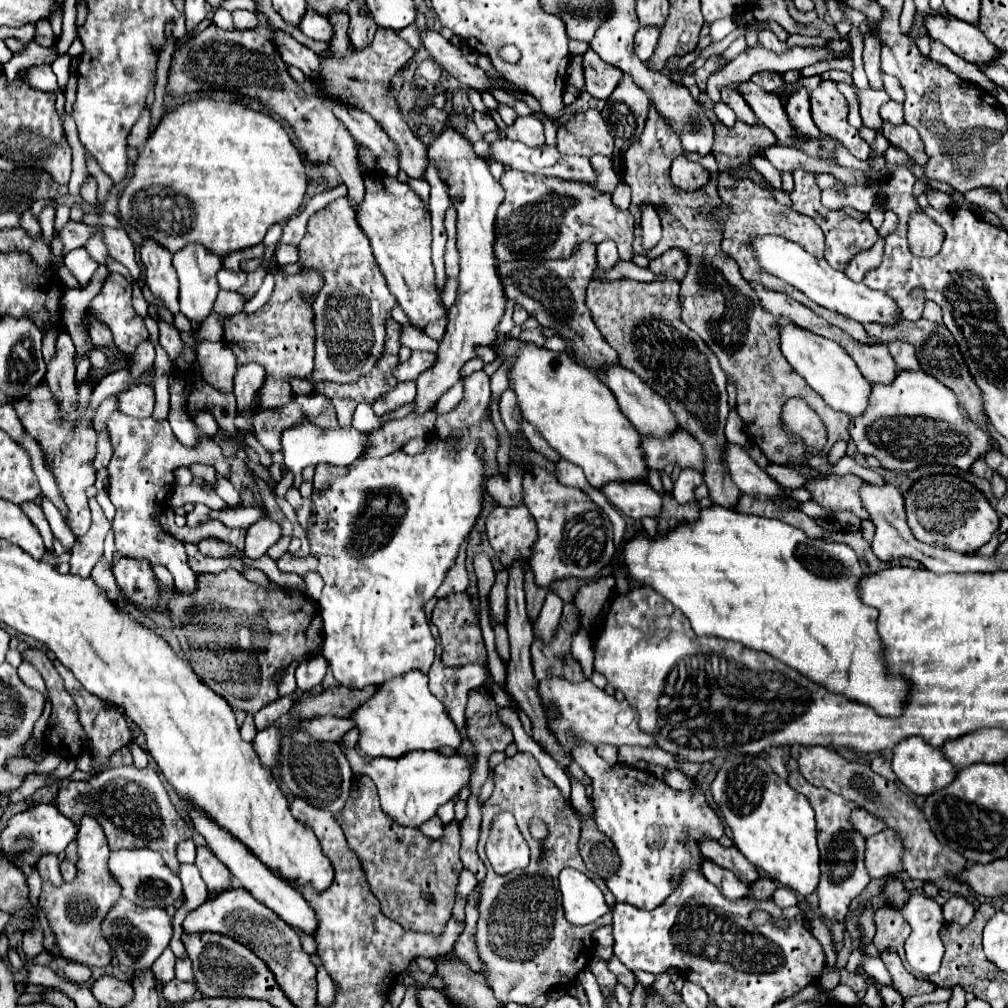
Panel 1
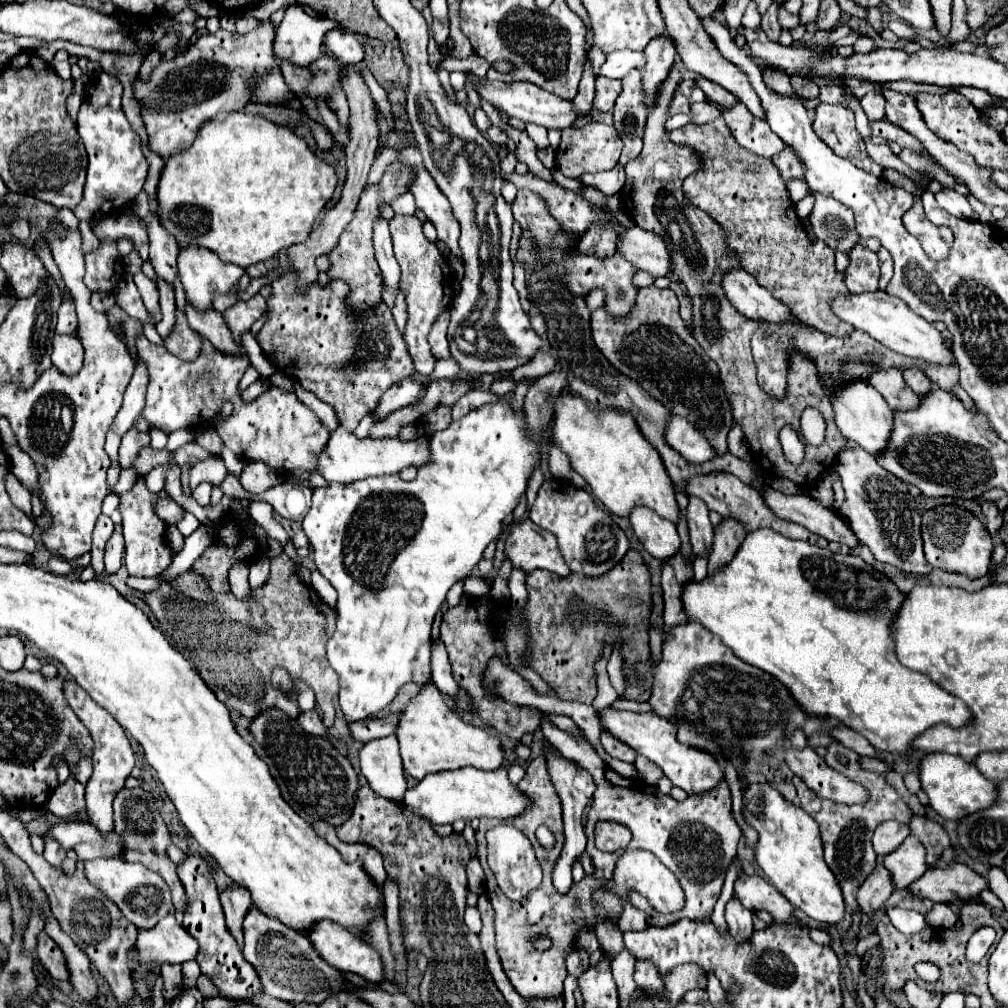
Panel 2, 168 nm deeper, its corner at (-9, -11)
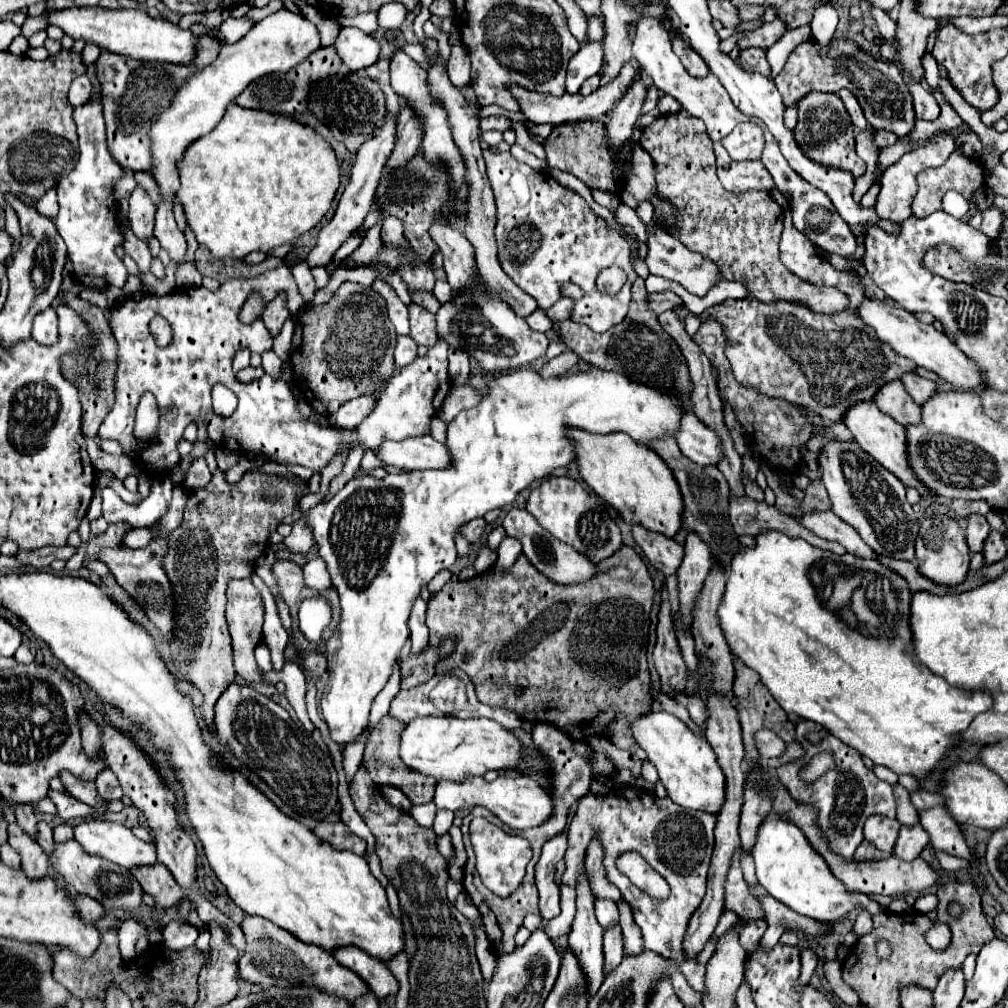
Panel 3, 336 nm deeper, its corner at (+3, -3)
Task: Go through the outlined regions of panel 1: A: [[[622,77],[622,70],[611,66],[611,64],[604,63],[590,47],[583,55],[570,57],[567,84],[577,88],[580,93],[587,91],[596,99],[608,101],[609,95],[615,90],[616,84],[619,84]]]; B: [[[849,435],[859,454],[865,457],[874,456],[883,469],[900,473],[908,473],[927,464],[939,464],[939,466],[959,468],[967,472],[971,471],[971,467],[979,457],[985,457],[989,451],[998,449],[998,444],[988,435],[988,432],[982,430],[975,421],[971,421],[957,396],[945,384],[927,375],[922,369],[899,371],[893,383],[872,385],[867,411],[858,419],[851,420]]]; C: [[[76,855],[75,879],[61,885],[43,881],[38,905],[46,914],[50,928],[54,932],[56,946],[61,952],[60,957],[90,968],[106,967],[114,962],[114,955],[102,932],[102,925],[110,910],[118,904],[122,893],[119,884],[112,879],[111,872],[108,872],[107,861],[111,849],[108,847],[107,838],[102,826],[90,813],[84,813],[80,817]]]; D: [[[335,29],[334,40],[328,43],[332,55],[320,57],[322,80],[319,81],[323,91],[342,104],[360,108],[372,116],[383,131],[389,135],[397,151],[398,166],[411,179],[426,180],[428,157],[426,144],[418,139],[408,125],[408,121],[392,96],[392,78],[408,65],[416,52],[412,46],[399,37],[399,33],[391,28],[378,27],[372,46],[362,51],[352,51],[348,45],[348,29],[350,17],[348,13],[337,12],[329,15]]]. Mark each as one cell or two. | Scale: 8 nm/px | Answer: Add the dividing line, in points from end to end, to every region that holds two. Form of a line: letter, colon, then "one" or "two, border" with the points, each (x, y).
A: two, border (583, 55), (582, 66), (585, 90)
B: one
C: one
D: one

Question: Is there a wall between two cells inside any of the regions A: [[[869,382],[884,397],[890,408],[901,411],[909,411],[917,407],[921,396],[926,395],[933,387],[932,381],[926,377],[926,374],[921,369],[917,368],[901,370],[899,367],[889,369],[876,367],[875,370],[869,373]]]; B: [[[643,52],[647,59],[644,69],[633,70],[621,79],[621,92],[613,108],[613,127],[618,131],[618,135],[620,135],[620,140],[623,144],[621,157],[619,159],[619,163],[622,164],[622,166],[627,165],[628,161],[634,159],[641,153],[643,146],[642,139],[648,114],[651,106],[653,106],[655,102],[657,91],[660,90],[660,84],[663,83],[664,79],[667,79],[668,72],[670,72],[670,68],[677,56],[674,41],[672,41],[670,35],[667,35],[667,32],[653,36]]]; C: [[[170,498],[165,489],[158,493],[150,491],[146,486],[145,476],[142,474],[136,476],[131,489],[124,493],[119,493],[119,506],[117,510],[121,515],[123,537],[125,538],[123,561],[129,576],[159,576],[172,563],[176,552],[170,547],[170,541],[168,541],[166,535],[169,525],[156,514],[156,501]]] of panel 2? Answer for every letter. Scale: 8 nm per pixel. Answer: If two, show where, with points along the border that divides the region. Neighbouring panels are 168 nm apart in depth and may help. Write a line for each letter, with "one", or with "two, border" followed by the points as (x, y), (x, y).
A: two, border (903, 370), (903, 380), (920, 396)
B: two, border (641, 70), (640, 85), (643, 88), (644, 101), (650, 106)
C: one

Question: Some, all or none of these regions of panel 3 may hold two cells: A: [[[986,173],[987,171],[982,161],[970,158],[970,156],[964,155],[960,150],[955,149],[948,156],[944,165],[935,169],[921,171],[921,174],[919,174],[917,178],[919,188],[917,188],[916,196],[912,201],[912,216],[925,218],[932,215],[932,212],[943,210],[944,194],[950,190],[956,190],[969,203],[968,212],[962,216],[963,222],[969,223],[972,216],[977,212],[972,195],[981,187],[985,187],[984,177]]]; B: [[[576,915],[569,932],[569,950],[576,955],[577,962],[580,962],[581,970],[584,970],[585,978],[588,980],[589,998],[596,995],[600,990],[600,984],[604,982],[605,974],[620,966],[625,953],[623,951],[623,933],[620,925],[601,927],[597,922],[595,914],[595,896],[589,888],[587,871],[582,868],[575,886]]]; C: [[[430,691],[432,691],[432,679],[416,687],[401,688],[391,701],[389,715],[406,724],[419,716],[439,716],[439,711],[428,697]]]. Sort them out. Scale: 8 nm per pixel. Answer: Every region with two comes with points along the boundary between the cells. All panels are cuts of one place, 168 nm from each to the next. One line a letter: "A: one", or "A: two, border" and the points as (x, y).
A: one
B: two, border (603, 928), (602, 970), (605, 973)
C: one

